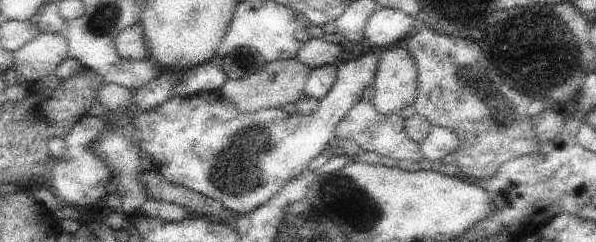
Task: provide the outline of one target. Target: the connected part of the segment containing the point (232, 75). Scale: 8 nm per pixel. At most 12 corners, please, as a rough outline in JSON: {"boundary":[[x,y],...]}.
{"boundary":[[238,46],[224,58],[229,79],[246,78],[266,66],[255,48]]}

